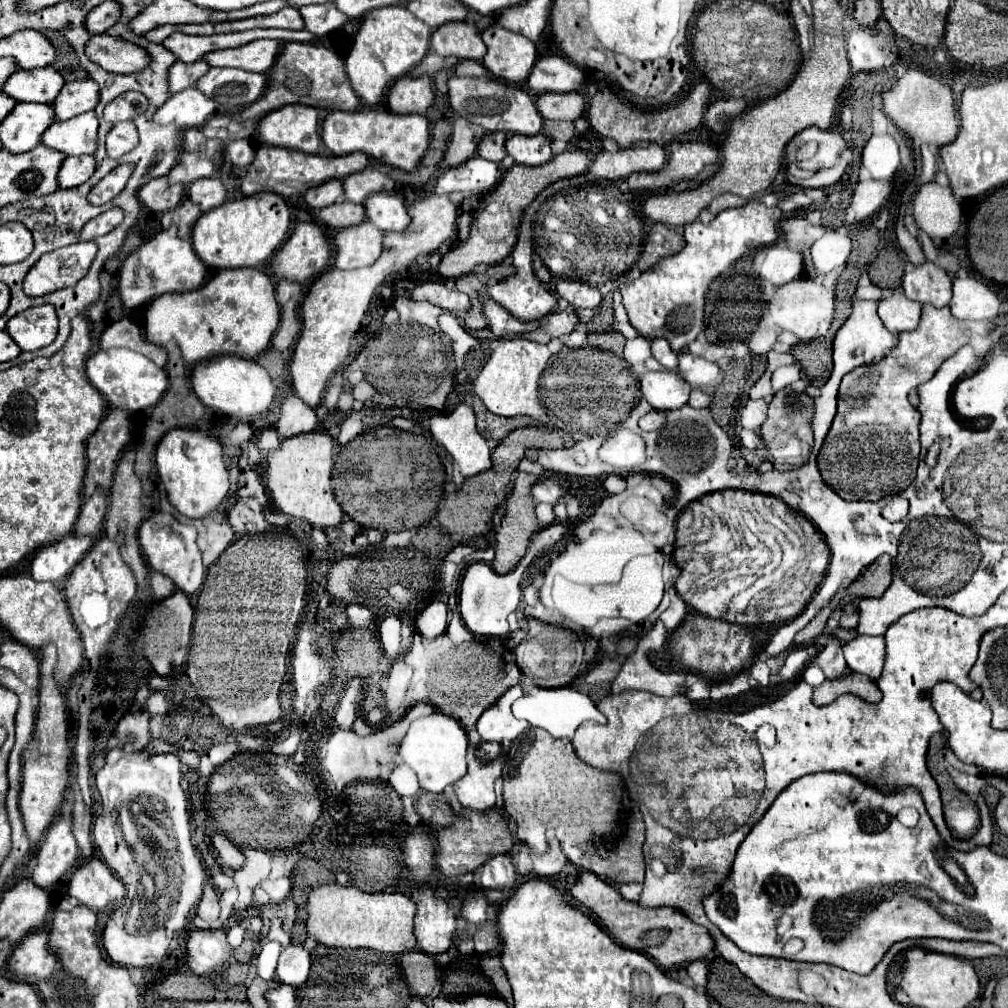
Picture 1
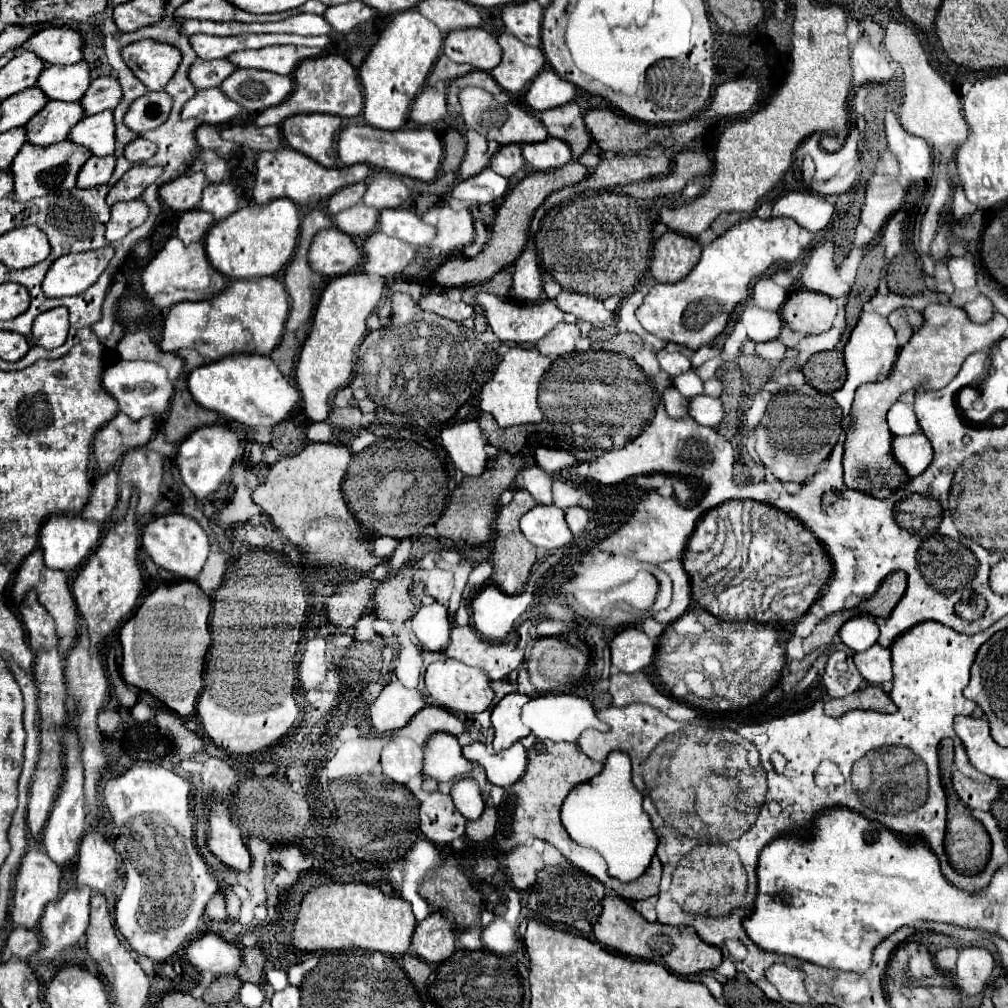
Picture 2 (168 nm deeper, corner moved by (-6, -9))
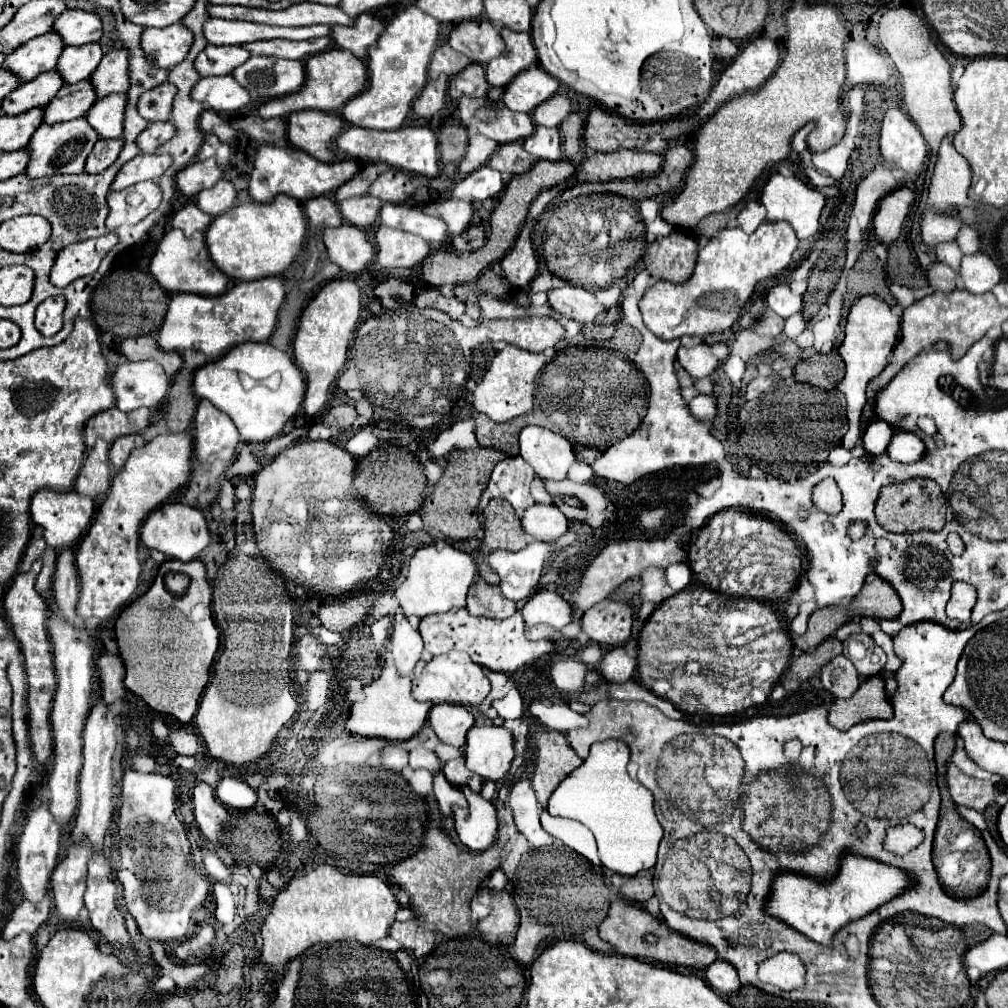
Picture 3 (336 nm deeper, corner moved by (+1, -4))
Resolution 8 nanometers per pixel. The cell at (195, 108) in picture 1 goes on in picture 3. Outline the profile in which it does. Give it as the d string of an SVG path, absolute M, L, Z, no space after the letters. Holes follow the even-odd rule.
M231 75L199 79L191 89L191 97L219 115L235 113L249 103L249 91L243 89Z

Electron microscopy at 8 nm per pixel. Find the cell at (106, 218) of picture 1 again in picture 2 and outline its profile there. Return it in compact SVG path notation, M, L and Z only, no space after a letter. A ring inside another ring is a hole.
M140 198L128 202L116 202L112 206L112 218L106 228L106 240L108 242L122 240L130 230L146 222L148 212L150 212L148 206Z

